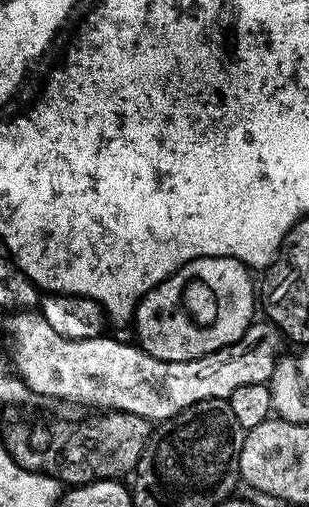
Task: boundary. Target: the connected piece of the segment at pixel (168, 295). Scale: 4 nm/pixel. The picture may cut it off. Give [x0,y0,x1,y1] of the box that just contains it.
[131,256,255,362]

